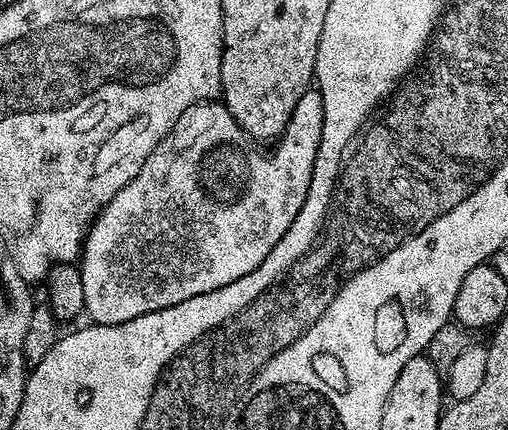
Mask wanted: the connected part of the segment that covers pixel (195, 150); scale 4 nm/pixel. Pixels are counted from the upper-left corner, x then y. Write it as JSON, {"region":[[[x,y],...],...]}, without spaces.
{"region":[[[312,87],[296,103],[296,111],[292,111],[292,119],[288,127],[278,138],[271,153],[265,153],[265,148],[259,147],[251,141],[250,136],[242,130],[232,119],[232,115],[226,110],[225,104],[217,100],[201,101],[198,105],[188,107],[184,115],[180,115],[178,122],[172,127],[172,131],[154,148],[152,155],[140,167],[137,175],[128,182],[116,195],[112,195],[110,202],[100,210],[94,218],[85,241],[82,243],[80,254],[80,268],[84,279],[84,310],[85,316],[96,325],[119,325],[128,323],[128,319],[136,319],[145,313],[160,311],[164,307],[172,307],[176,303],[184,303],[184,299],[193,299],[196,295],[204,295],[208,291],[216,291],[220,287],[228,287],[240,275],[248,275],[248,271],[256,271],[264,259],[268,259],[268,251],[284,239],[284,231],[292,227],[296,215],[300,215],[300,207],[304,207],[304,199],[308,195],[308,187],[312,183],[312,167],[316,159],[316,151],[320,147],[320,135],[324,127],[324,107],[322,96],[317,88]]]}

